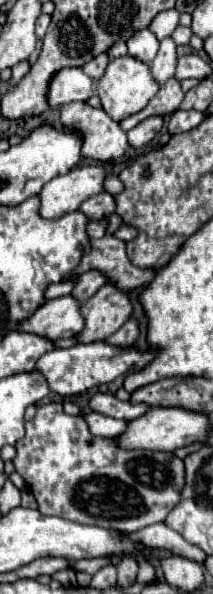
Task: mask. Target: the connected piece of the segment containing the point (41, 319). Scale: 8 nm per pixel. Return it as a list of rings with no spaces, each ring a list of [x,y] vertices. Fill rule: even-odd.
[[[74,295],[46,301],[30,319],[20,325],[20,329],[46,335],[54,341],[62,337],[74,337],[84,329],[80,301]]]

